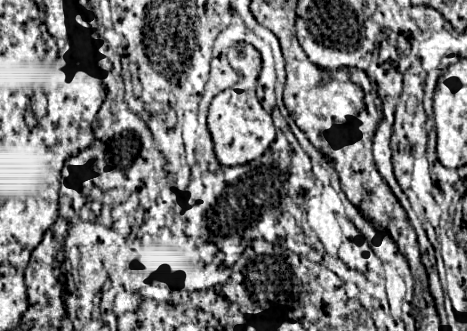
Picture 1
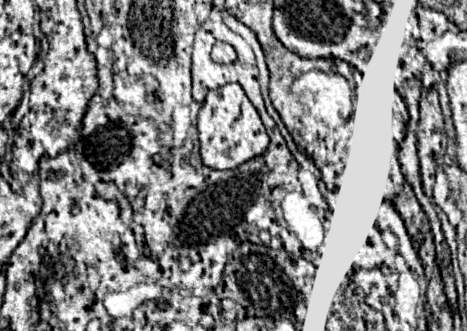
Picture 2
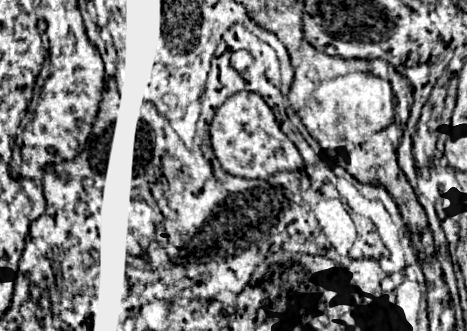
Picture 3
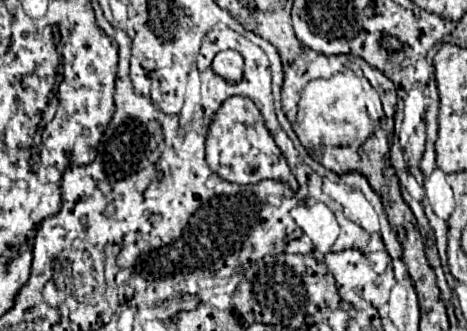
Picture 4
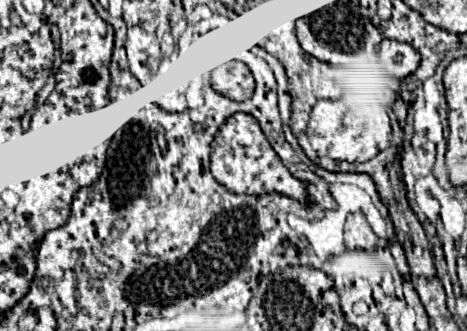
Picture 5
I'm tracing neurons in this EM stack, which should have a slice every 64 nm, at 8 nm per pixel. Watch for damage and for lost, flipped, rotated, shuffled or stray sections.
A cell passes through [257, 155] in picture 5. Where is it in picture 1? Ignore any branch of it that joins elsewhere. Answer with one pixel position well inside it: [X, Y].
[242, 131]

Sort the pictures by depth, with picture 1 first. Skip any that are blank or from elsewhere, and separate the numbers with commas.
1, 2, 3, 4, 5

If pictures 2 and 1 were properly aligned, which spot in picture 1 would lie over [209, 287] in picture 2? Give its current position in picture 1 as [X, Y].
[217, 289]

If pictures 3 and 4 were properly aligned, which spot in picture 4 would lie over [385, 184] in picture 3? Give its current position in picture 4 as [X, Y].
[369, 184]

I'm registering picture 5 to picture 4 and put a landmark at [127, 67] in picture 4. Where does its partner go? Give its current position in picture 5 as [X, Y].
[122, 56]

